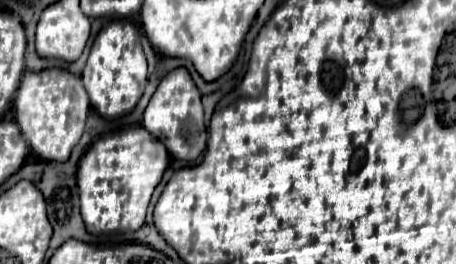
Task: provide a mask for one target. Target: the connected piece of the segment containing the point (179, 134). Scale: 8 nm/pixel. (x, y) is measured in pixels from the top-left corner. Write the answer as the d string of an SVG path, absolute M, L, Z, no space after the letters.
M180 67L170 71L158 85L152 95L146 111L144 111L144 129L164 143L168 153L180 161L196 161L200 153L206 149L206 127L204 127L204 109L200 101L200 93L190 77L190 73Z

